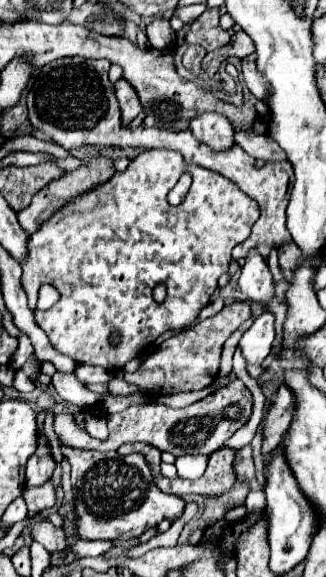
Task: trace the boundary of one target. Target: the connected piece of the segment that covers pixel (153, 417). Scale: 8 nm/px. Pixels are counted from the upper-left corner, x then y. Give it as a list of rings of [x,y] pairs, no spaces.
[[[235,380],[231,386],[225,386],[203,400],[197,400],[185,408],[169,408],[163,404],[139,404],[131,406],[119,414],[107,416],[109,436],[107,440],[99,442],[91,438],[87,430],[83,430],[71,414],[59,412],[55,414],[55,432],[67,444],[75,448],[89,448],[89,450],[117,450],[123,442],[147,442],[157,446],[161,452],[171,452],[175,456],[183,454],[213,454],[215,450],[223,448],[227,440],[249,420],[253,410],[253,400],[249,388],[241,386]]]

